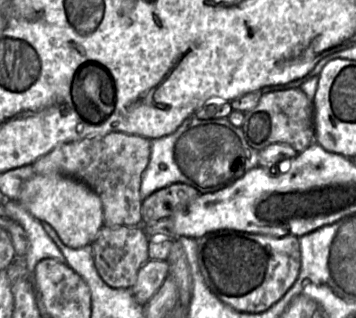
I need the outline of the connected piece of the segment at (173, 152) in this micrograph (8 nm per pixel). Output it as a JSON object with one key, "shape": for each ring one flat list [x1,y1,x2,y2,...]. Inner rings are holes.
{"shape":[[192,116,174,133,151,140,151,154,142,174,140,196,143,200,174,183,190,185,201,194,213,193,232,185,255,167,259,167,259,151,249,145,241,127,234,126,228,118,201,120]]}

